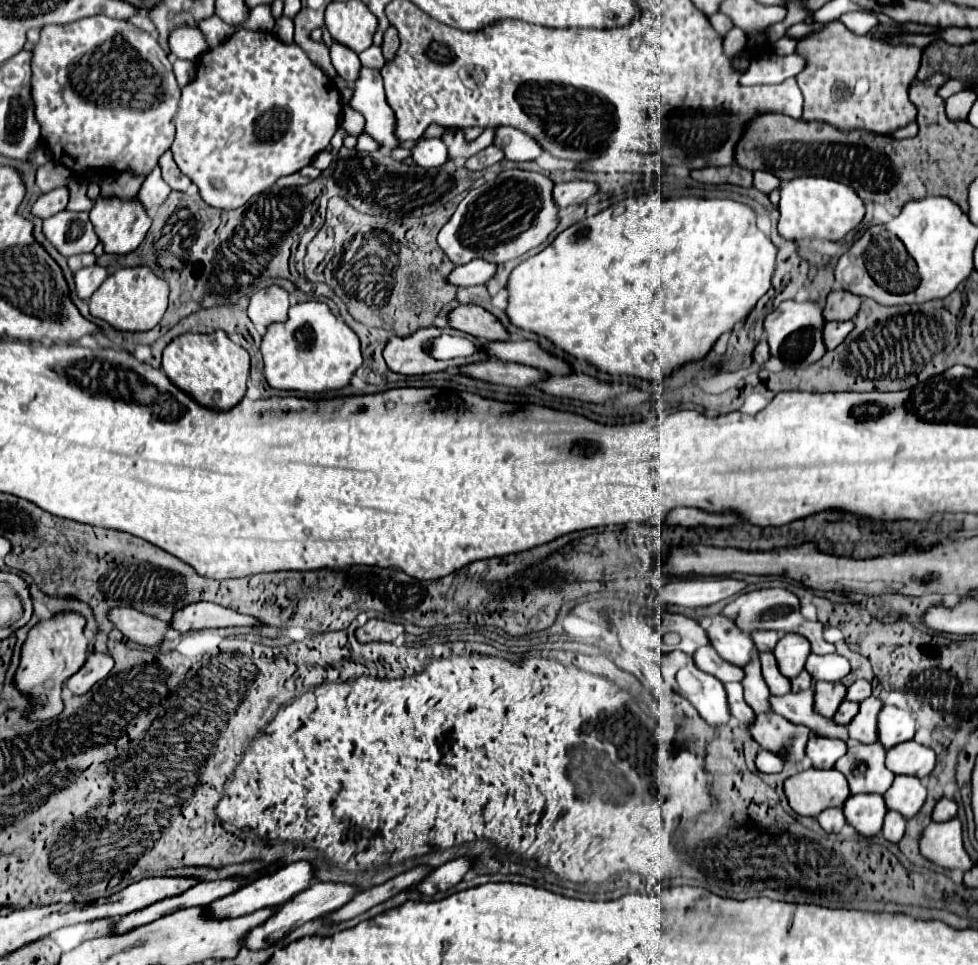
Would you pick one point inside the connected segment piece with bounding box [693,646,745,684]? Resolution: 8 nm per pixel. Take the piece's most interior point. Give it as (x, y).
(708, 660)

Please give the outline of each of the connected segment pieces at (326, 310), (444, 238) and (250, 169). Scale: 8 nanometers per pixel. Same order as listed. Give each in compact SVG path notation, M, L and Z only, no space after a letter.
M319 300L293 304L287 322L269 324L261 342L261 354L269 386L305 394L347 386L351 374L363 362L357 334L343 320L337 320L331 308Z
M517 168L499 172L495 184L487 192L475 196L475 190L471 190L461 200L455 214L439 232L439 246L457 266L475 258L503 264L523 256L527 250L543 244L559 224L559 208L551 196L553 186L551 178L539 172Z
M243 28L243 30L235 32L233 36L229 36L221 46L217 46L217 48L205 52L203 56L199 56L199 60L197 60L197 78L191 84L187 84L187 88L183 88L183 94L181 94L179 114L175 118L177 136L175 136L175 142L171 146L171 152L173 152L173 158L175 158L177 166L179 166L179 170L185 176L189 176L193 184L197 184L197 188L201 192L201 198L209 206L231 210L231 208L243 206L251 196L255 196L259 192L265 192L269 186L275 184L277 178L293 174L293 172L299 172L301 168L309 166L311 160L313 160L313 156L319 154L319 152L323 152L329 146L331 138L335 136L335 132L339 128L341 110L343 110L343 104L341 104L341 96L339 96L337 86L331 84L331 80L327 78L327 74L323 70L319 70L297 44L279 42L271 32L245 30Z

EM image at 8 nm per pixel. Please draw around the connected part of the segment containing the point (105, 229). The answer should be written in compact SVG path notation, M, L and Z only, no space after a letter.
M89 186L87 194L93 200L93 210L89 216L91 216L91 222L95 226L99 240L105 244L105 252L127 254L127 252L135 250L151 226L151 218L145 214L143 204L139 204L139 198L133 196L129 200L123 200L119 196L103 196L99 186Z

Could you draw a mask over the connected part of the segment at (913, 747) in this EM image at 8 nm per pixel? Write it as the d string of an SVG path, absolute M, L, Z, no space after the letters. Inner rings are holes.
M901 742L887 750L887 768L895 774L909 774L925 778L935 768L935 752L923 744Z

